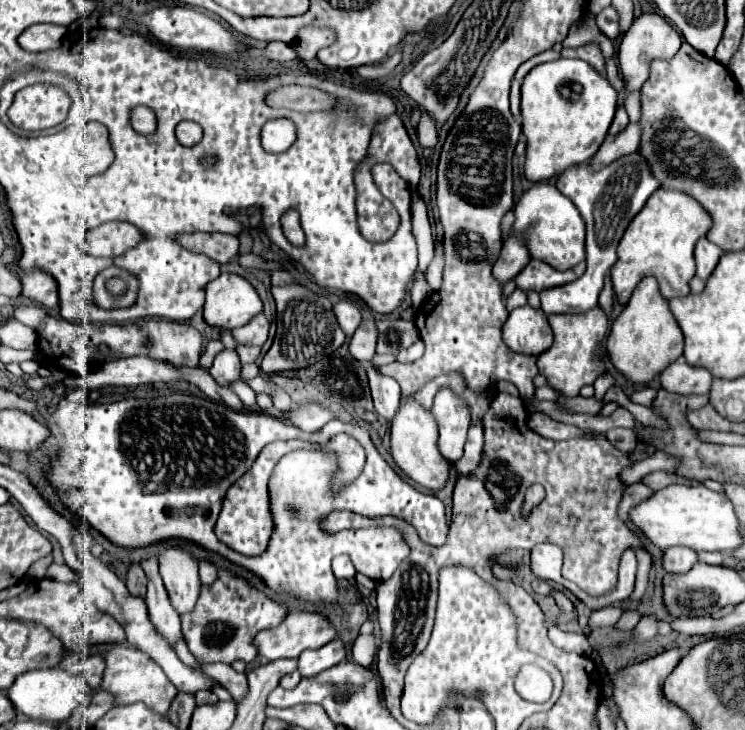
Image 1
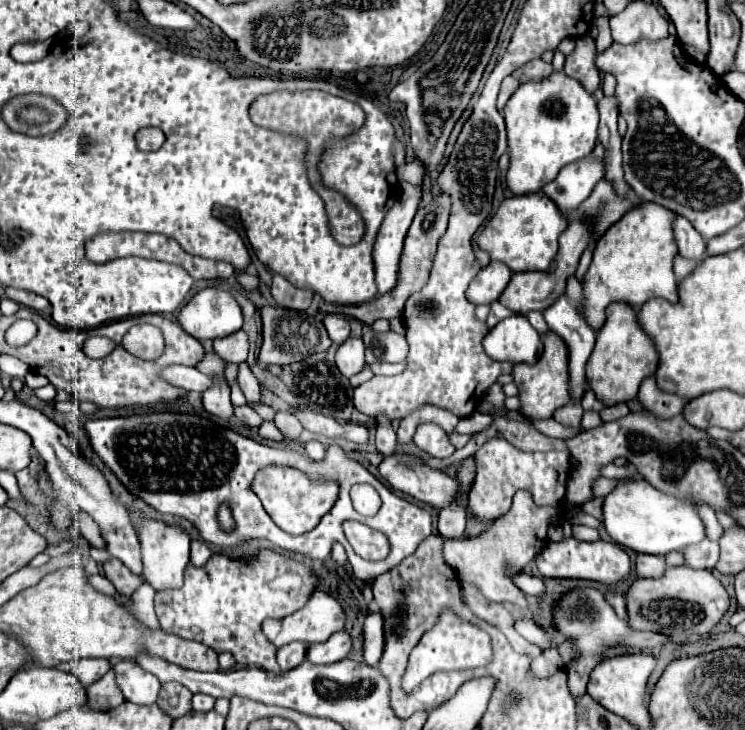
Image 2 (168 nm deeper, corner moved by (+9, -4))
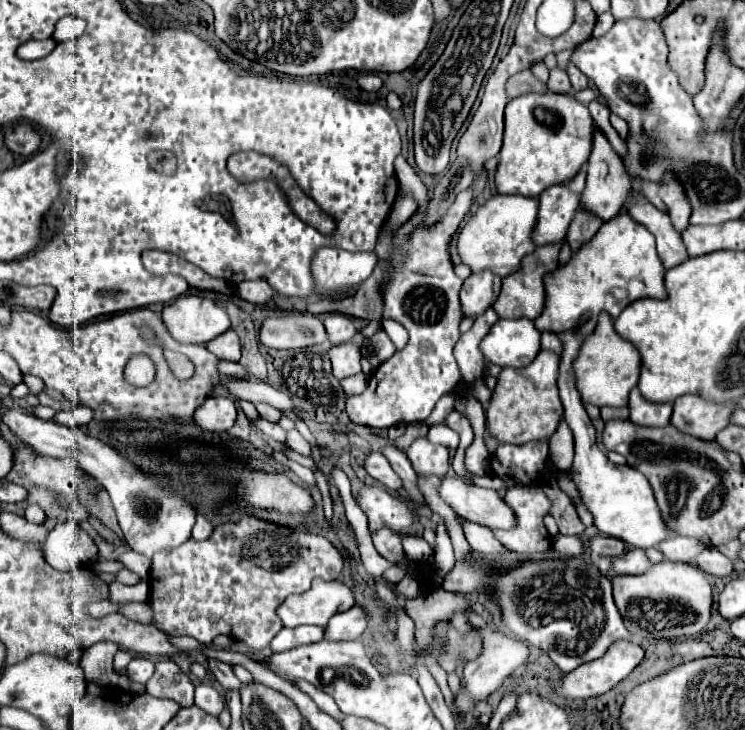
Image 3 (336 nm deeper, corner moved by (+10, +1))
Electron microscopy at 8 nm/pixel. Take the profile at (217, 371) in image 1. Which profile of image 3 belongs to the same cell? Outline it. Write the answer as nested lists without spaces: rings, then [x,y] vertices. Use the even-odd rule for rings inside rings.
[[[211,397],[195,411],[193,419],[201,429],[221,433],[221,431],[229,431],[233,427],[235,415],[237,415],[237,409],[231,399]]]

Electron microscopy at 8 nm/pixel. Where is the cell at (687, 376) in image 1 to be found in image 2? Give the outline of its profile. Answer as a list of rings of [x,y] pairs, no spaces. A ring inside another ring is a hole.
[[[648,376],[642,382],[640,392],[638,392],[638,398],[640,398],[640,402],[642,402],[644,408],[654,410],[656,414],[662,414],[664,418],[672,418],[674,414],[680,414],[684,410],[686,402],[688,402],[688,398],[684,398],[684,396],[664,392],[658,386],[656,376]]]

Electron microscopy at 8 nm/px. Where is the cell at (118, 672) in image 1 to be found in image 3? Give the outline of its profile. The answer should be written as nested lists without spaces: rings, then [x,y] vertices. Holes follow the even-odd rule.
[[[133,657],[133,661],[127,665],[127,677],[131,681],[137,681],[137,683],[147,683],[151,679],[155,671],[155,665],[151,659],[147,657]]]

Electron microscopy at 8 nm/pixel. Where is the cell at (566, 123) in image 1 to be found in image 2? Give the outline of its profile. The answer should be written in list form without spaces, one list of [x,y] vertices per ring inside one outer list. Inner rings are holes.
[[[558,70],[538,82],[522,82],[510,96],[504,114],[510,150],[506,184],[514,194],[540,192],[558,176],[560,168],[584,158],[598,142],[596,98],[580,82]]]

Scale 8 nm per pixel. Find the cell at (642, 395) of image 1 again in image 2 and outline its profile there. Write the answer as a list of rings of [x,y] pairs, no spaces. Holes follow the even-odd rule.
[[[586,390],[584,396],[582,396],[582,408],[584,410],[596,410],[596,412],[600,412],[604,408],[604,404],[602,404],[602,400],[598,402],[598,398],[594,396],[592,390]]]

